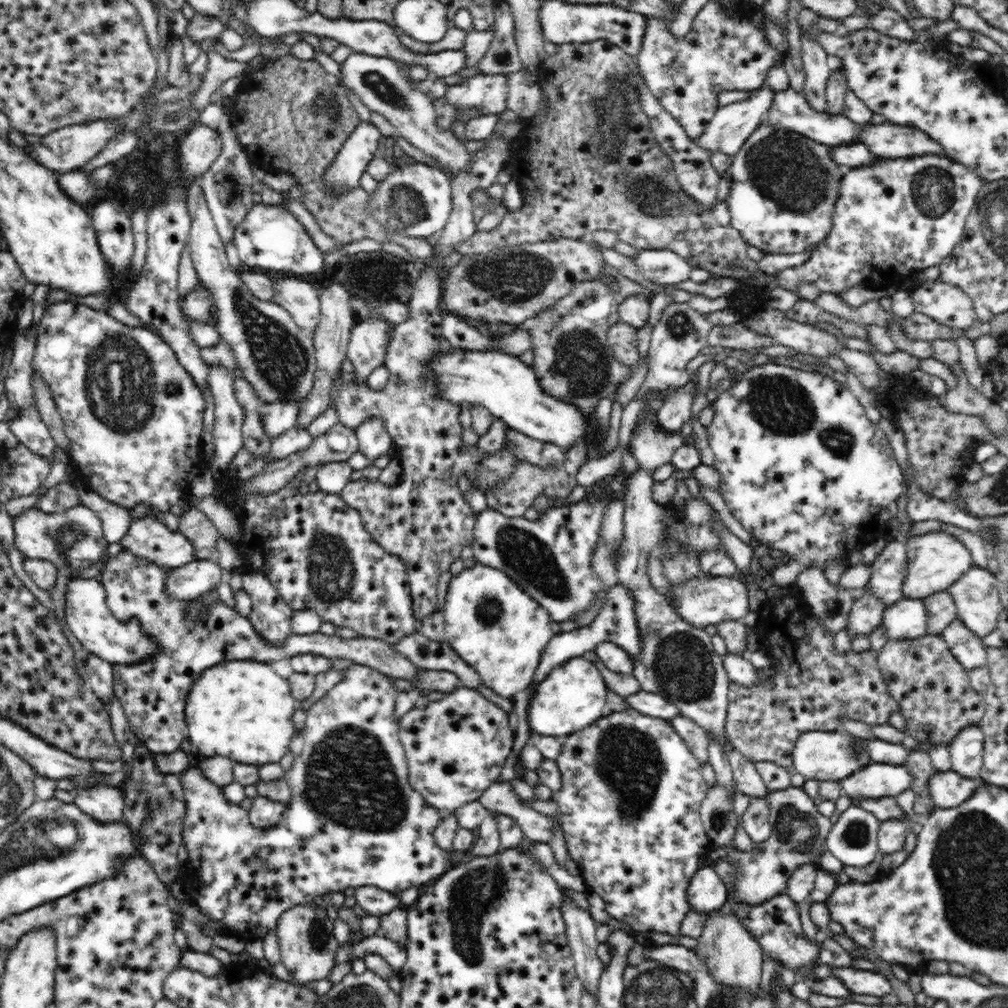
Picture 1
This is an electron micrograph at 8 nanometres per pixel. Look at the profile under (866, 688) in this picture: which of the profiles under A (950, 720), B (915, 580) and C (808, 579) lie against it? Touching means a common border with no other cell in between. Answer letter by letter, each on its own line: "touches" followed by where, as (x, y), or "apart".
A: touches (885, 683)
B: apart
C: touches (812, 610)

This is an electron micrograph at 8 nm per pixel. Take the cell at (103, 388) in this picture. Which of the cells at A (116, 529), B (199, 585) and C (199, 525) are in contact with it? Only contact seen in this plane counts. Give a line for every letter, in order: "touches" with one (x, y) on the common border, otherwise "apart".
A: touches (107, 498)
B: touches (183, 564)
C: touches (191, 543)

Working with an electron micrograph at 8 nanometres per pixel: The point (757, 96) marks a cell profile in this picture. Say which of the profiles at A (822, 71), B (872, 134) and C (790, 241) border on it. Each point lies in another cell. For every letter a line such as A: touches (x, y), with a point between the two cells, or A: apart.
A: apart
B: apart
C: touches (747, 138)

